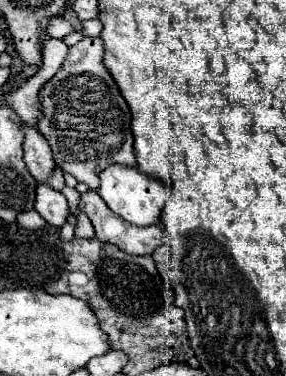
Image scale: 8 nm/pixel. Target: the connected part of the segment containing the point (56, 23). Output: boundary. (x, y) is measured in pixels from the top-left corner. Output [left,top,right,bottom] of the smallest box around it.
[49,18,75,38]

